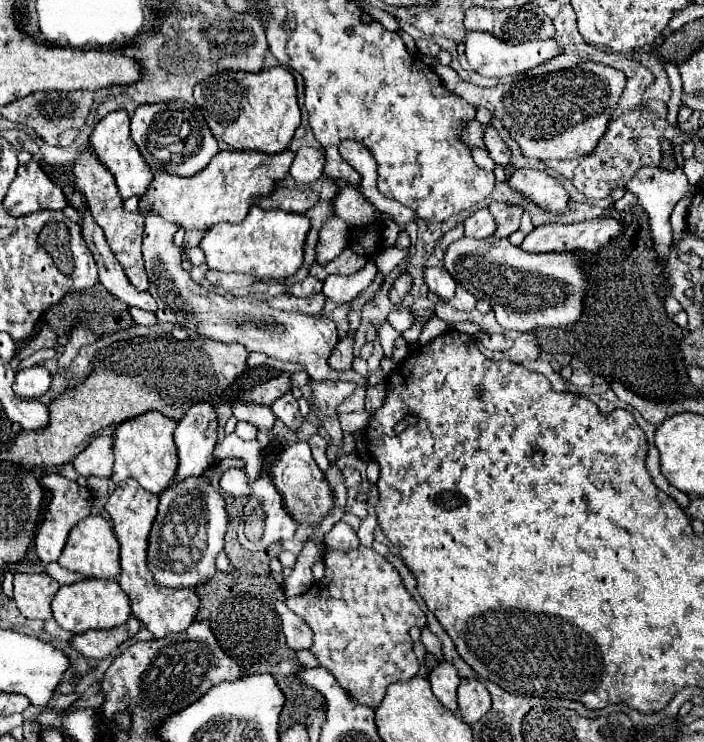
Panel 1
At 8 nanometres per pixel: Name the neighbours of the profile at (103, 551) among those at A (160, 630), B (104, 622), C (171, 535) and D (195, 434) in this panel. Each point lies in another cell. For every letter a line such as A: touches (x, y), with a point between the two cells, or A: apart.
A: touches (119, 546)
B: touches (102, 578)
C: apart
D: apart

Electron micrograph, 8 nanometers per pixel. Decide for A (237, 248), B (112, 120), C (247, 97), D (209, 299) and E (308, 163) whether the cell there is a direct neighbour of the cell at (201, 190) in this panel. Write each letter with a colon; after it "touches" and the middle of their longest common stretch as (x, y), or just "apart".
A: touches (230, 222)
B: touches (148, 186)
C: touches (260, 152)
D: touches (163, 218)
E: touches (290, 164)

